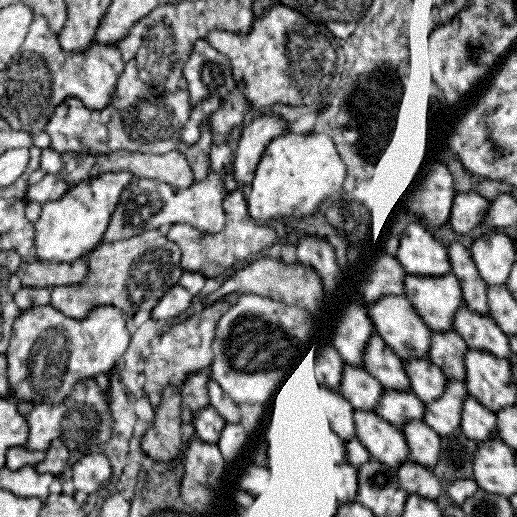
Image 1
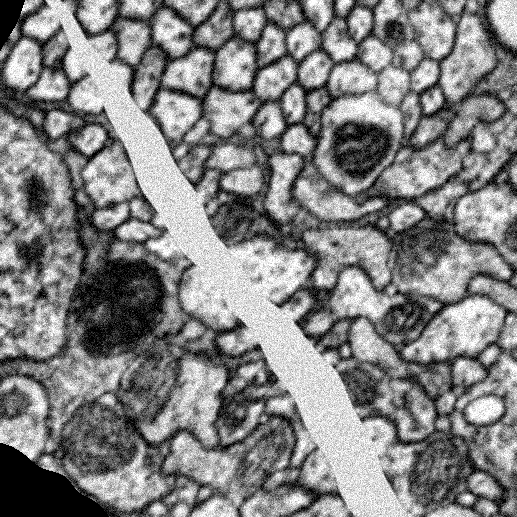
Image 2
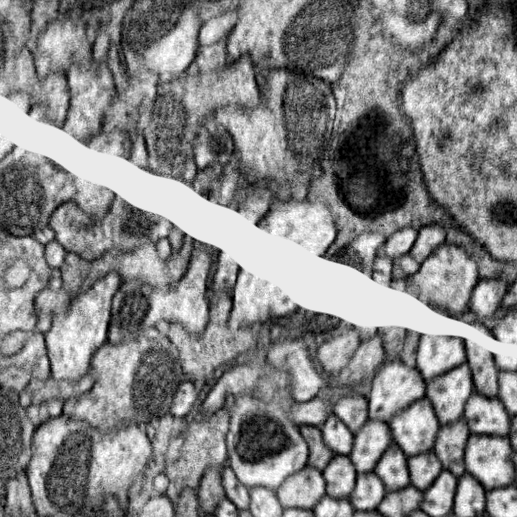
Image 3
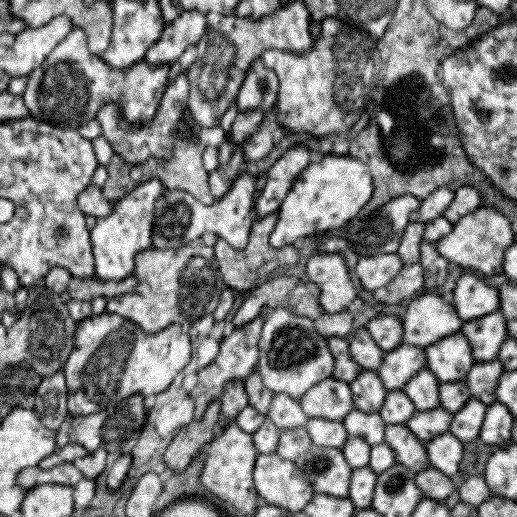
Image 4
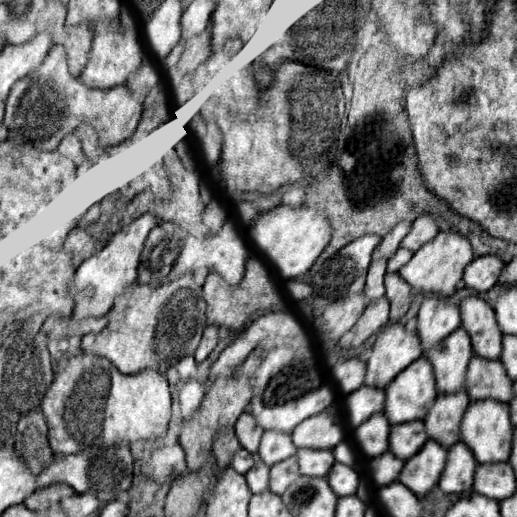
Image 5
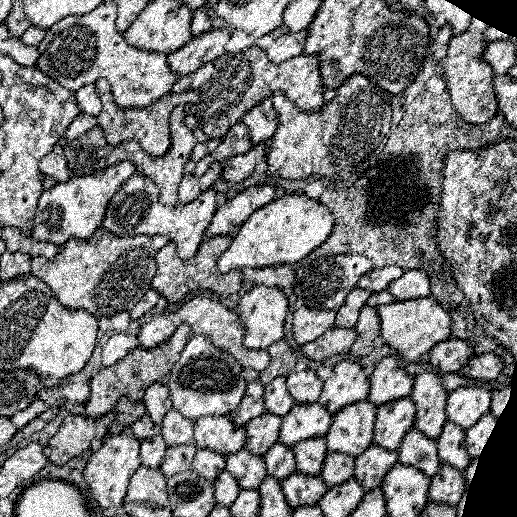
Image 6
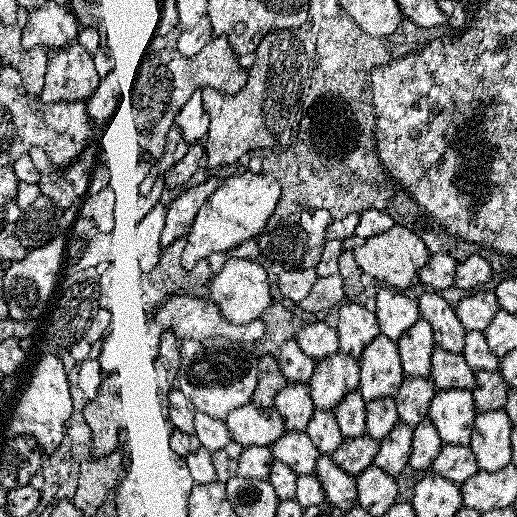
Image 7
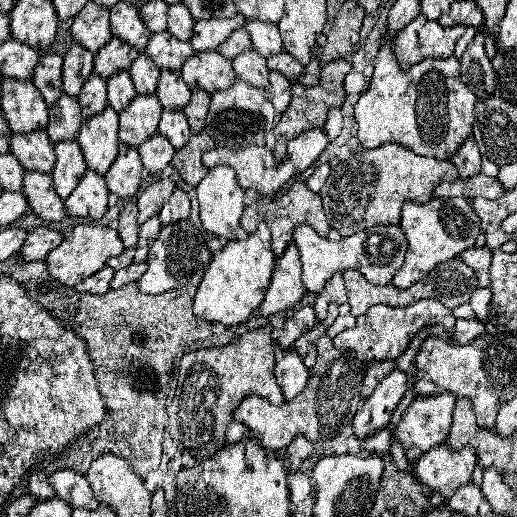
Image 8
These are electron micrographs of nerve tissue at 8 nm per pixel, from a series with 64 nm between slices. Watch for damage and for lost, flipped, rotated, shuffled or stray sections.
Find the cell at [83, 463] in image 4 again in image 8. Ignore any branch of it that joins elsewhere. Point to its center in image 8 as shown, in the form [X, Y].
[432, 5]

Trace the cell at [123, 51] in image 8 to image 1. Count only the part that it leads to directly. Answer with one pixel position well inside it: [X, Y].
[399, 406]

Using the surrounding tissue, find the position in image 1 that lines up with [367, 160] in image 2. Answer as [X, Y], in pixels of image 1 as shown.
[242, 340]

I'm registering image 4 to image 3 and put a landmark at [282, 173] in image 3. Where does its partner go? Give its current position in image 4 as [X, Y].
[326, 120]

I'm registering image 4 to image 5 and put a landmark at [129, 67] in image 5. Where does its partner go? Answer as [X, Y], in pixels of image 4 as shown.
[149, 46]

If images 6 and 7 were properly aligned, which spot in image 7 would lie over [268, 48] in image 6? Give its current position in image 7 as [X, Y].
[178, 38]

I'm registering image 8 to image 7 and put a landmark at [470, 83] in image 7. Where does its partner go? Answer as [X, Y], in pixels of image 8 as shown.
[15, 422]

